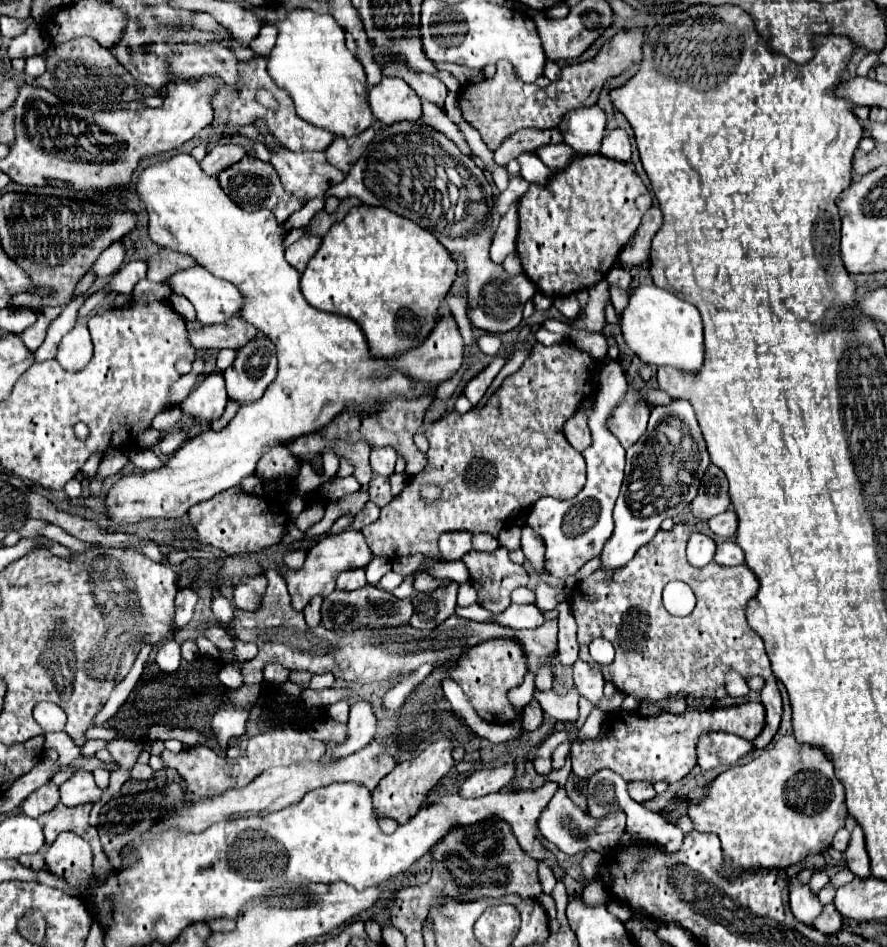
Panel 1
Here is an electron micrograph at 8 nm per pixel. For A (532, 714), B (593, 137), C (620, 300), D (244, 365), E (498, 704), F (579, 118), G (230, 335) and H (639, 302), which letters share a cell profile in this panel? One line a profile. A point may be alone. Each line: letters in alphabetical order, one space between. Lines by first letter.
A
B F
C
D
E
G
H

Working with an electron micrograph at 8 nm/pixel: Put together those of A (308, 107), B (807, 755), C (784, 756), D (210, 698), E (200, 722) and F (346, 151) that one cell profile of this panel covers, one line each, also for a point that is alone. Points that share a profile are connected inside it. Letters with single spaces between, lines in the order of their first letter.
A
B C
D E
F

